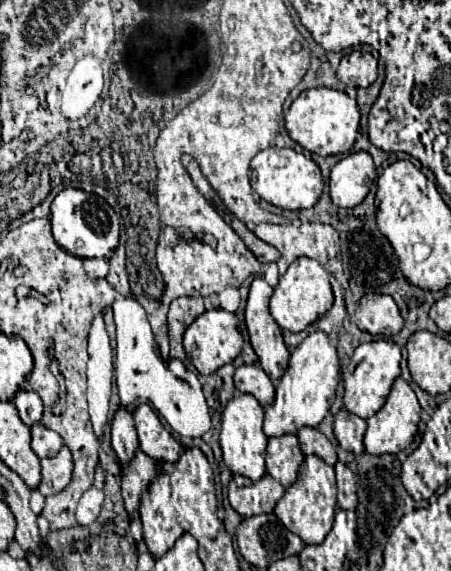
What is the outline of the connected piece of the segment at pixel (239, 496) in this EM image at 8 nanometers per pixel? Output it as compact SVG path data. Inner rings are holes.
M268 474L248 486L237 486L232 480L228 486L228 500L240 516L256 516L272 512L282 494L284 494L282 484Z

